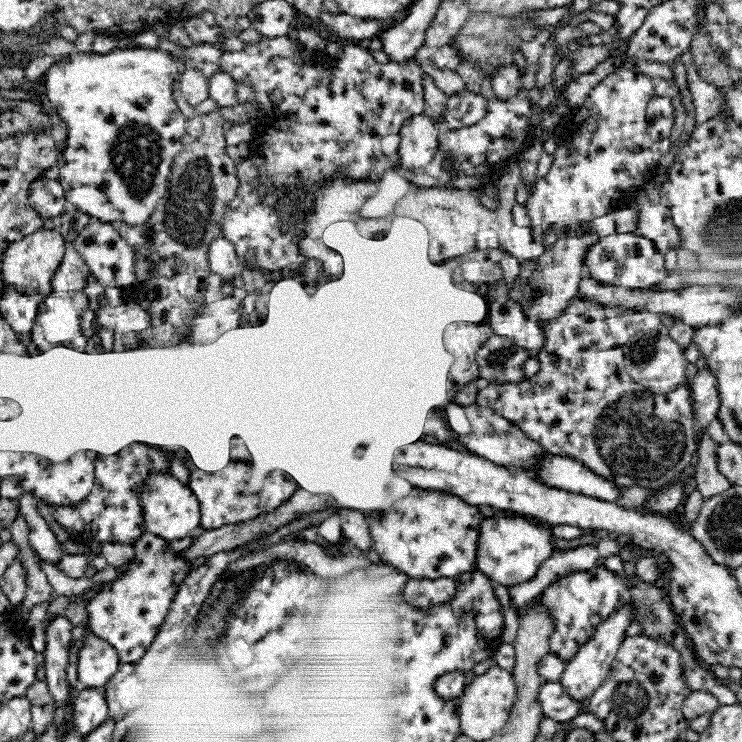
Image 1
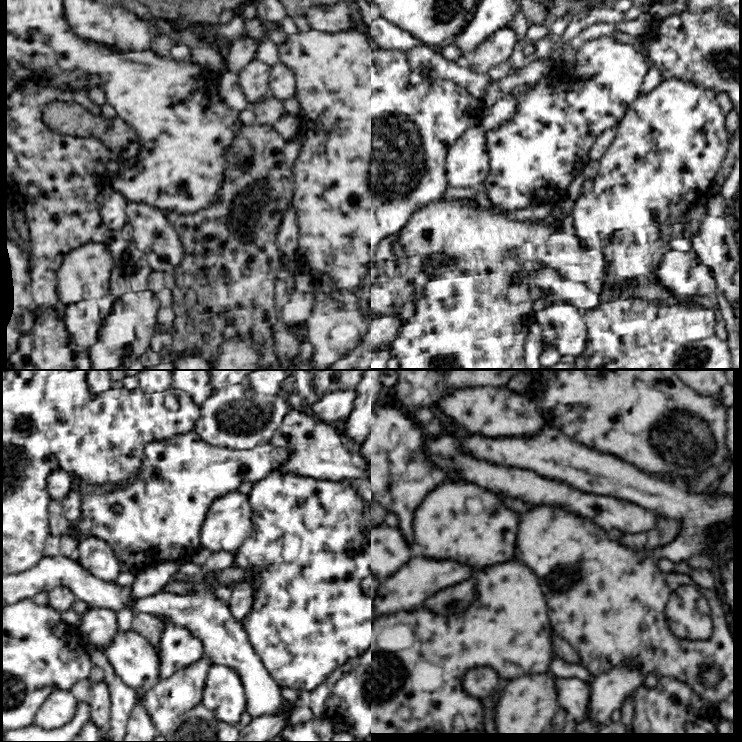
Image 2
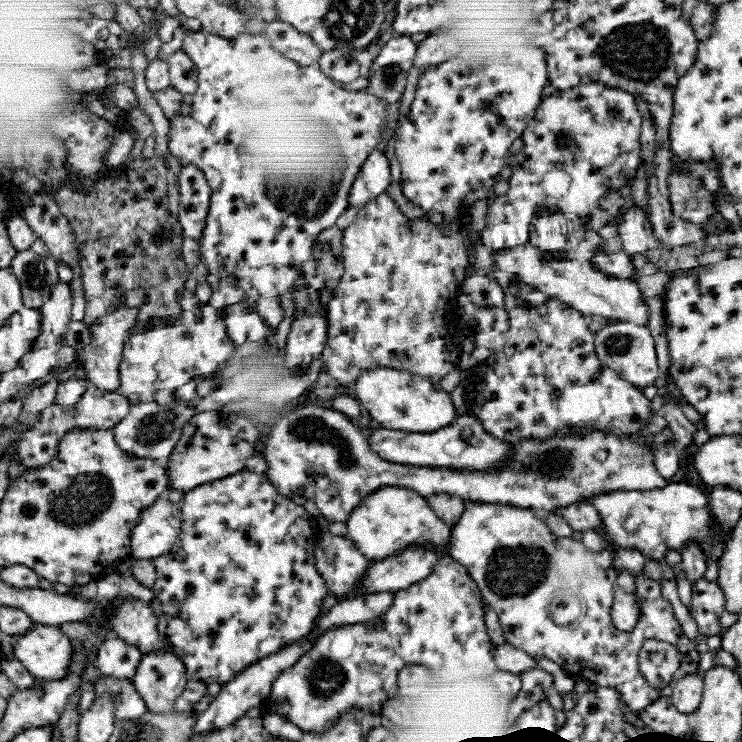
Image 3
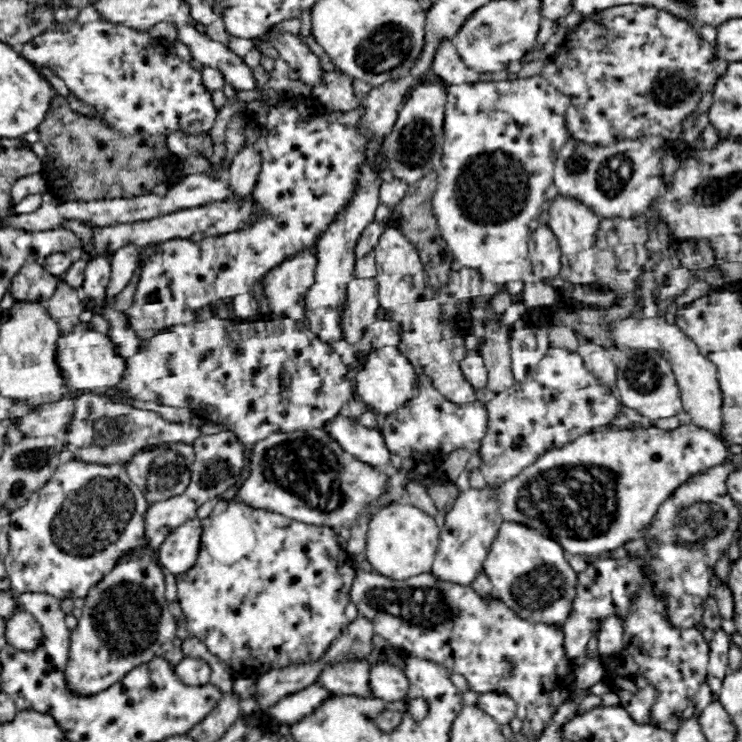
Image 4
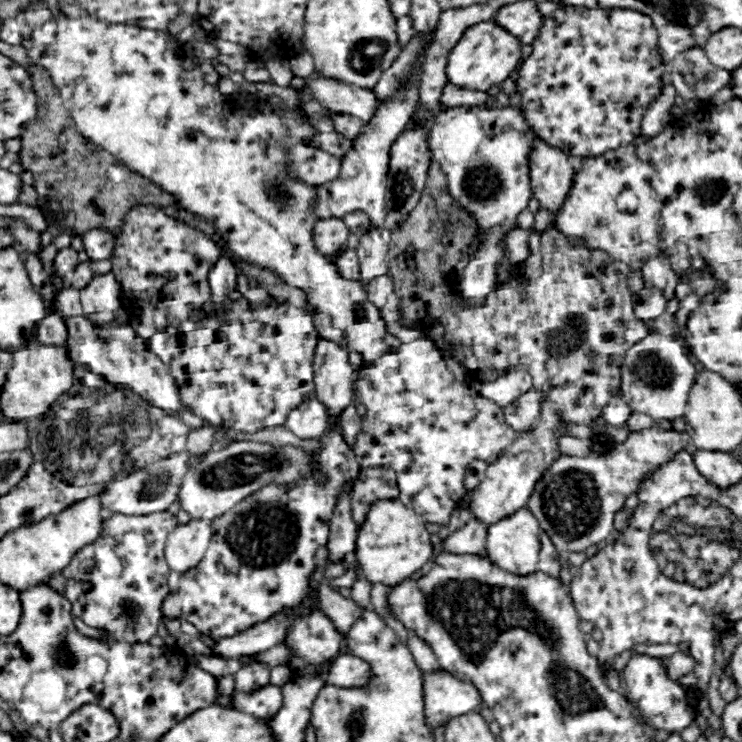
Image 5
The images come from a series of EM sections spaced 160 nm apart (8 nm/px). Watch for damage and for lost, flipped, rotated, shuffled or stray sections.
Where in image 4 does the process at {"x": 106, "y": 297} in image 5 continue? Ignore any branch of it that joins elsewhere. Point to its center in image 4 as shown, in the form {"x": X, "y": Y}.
{"x": 124, "y": 262}

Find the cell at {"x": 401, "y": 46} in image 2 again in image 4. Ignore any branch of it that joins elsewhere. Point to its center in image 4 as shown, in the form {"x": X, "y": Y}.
{"x": 336, "y": 93}

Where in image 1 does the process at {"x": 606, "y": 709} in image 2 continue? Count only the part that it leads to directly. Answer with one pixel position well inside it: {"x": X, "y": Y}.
{"x": 584, "y": 674}

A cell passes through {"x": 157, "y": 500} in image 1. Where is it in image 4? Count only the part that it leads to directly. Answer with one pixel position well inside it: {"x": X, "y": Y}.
{"x": 179, "y": 553}

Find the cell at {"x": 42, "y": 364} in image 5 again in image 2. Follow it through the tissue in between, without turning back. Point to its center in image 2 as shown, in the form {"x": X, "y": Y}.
{"x": 84, "y": 274}

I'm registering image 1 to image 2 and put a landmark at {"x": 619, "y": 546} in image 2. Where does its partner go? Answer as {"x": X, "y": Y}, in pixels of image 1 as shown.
{"x": 576, "y": 543}

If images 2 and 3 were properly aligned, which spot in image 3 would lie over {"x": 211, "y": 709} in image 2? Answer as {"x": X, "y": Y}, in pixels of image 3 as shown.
{"x": 147, "y": 716}

